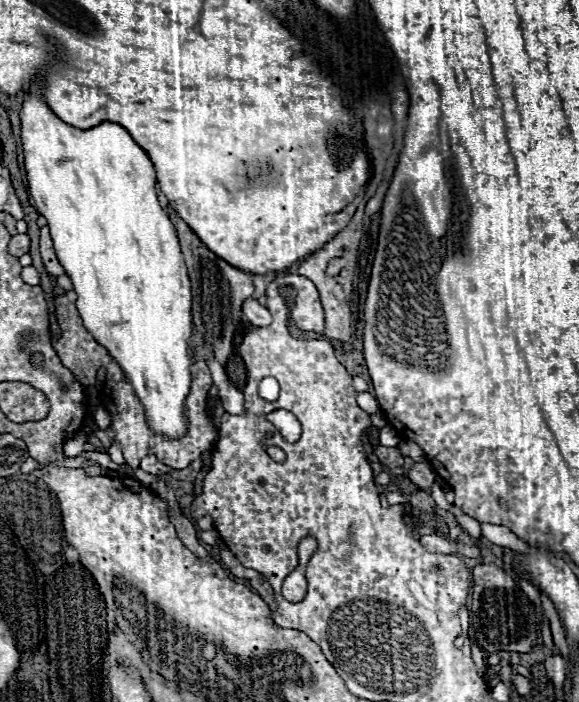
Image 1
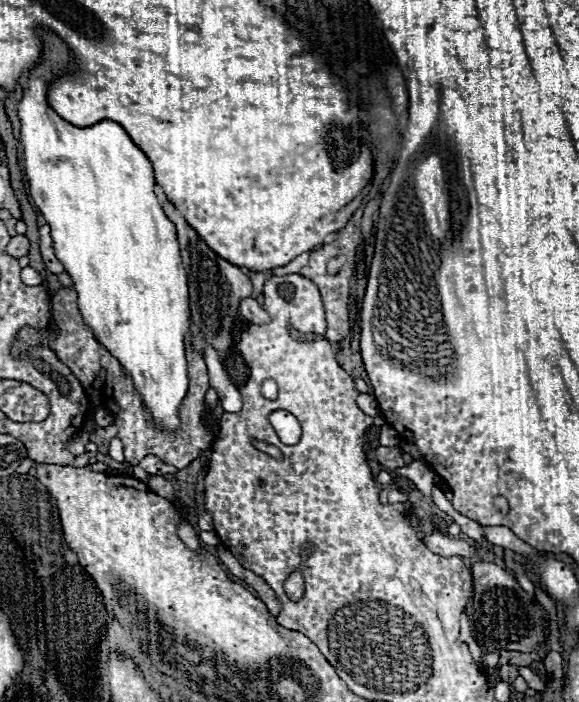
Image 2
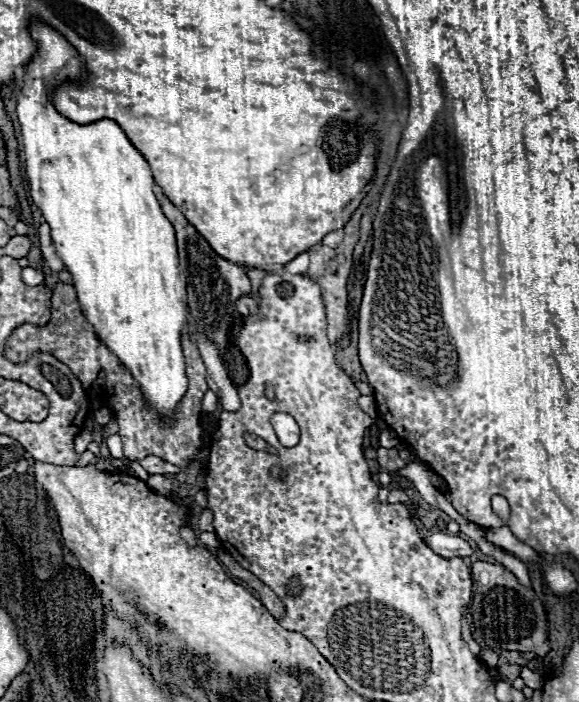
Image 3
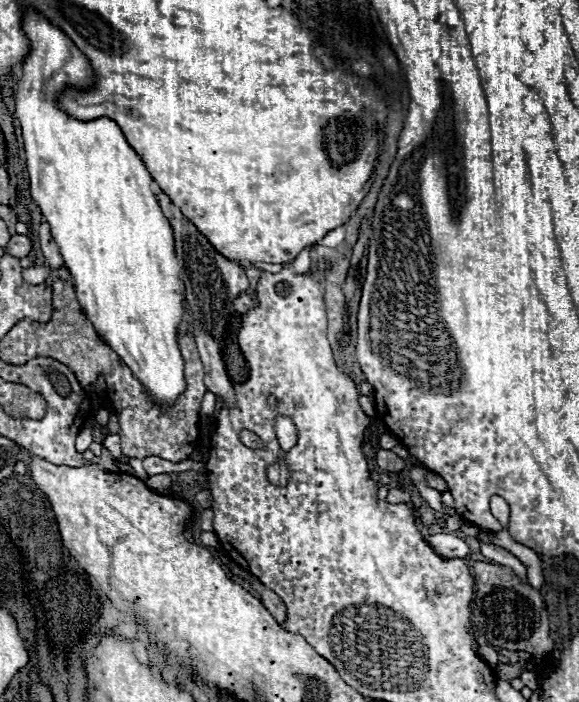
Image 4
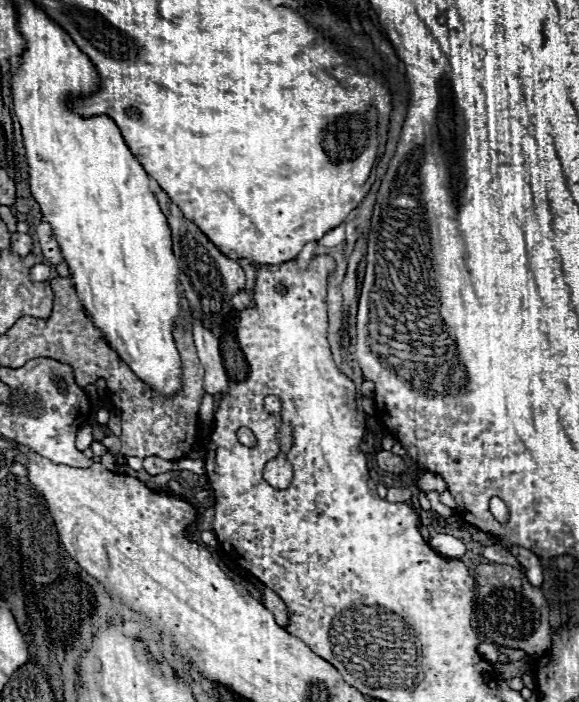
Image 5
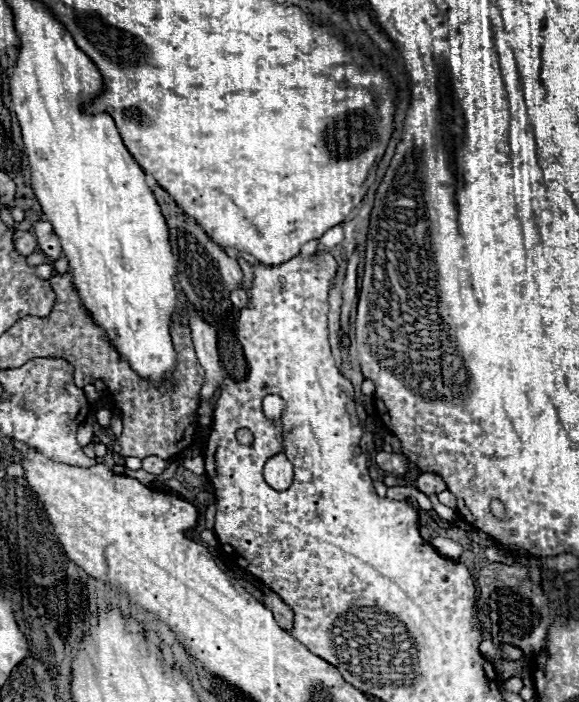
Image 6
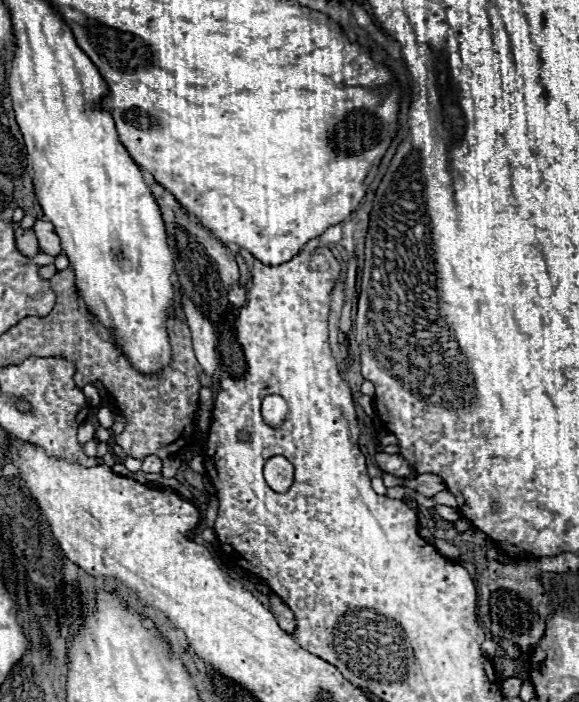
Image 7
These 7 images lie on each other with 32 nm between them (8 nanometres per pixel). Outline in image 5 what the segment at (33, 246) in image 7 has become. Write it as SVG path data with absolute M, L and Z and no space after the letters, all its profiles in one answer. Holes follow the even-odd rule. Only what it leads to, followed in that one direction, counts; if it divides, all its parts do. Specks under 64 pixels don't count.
M12 234L12 240L10 240L10 250L16 254L16 256L28 256L30 250L32 250L32 238L30 234Z

